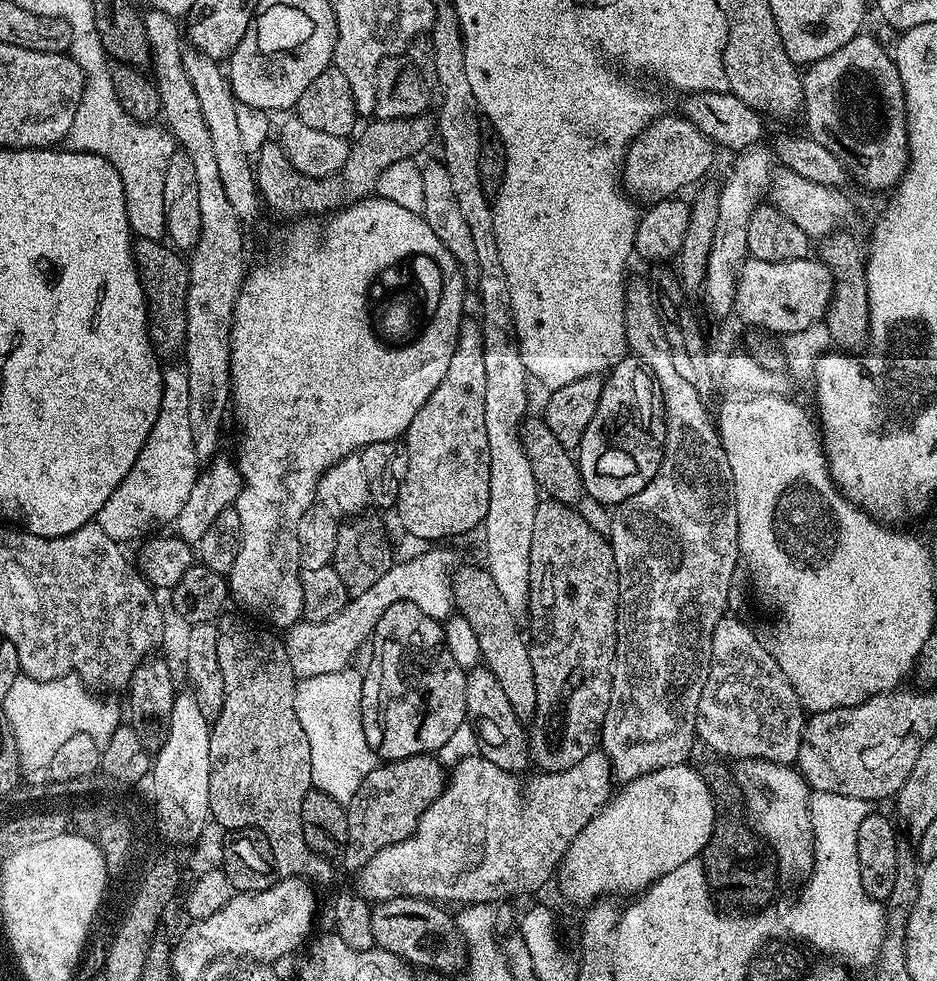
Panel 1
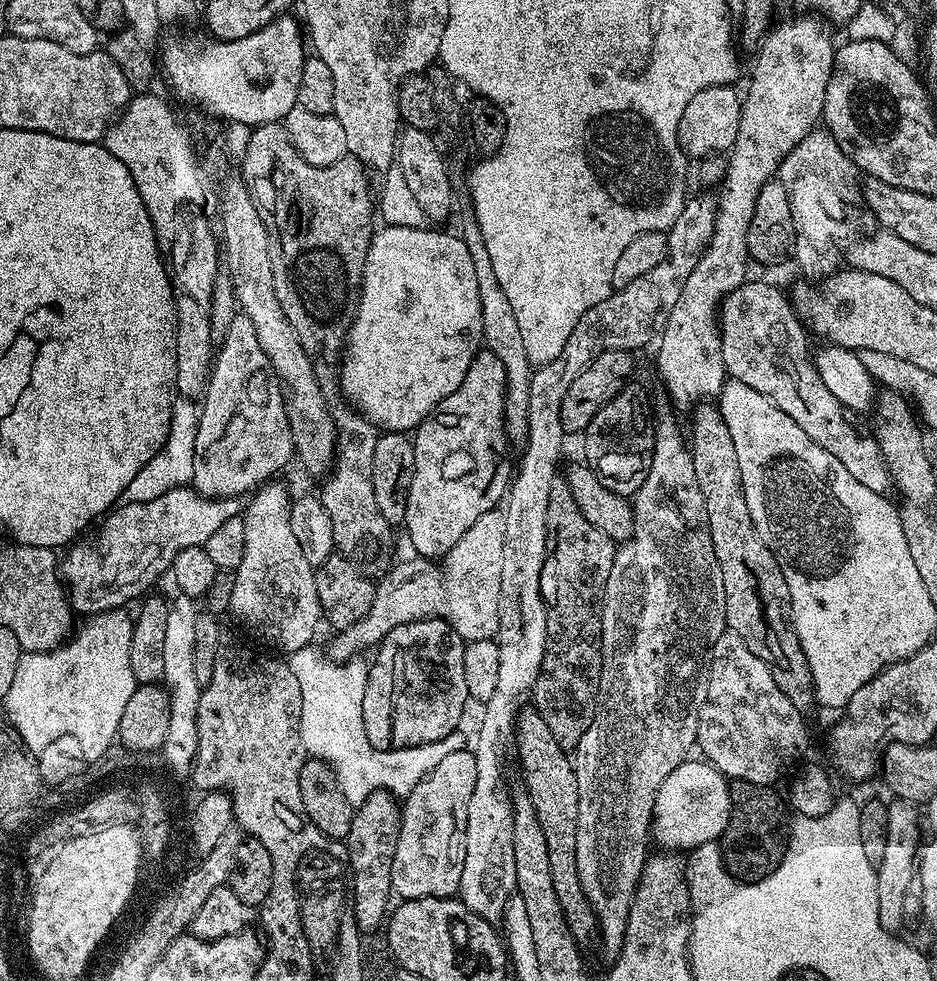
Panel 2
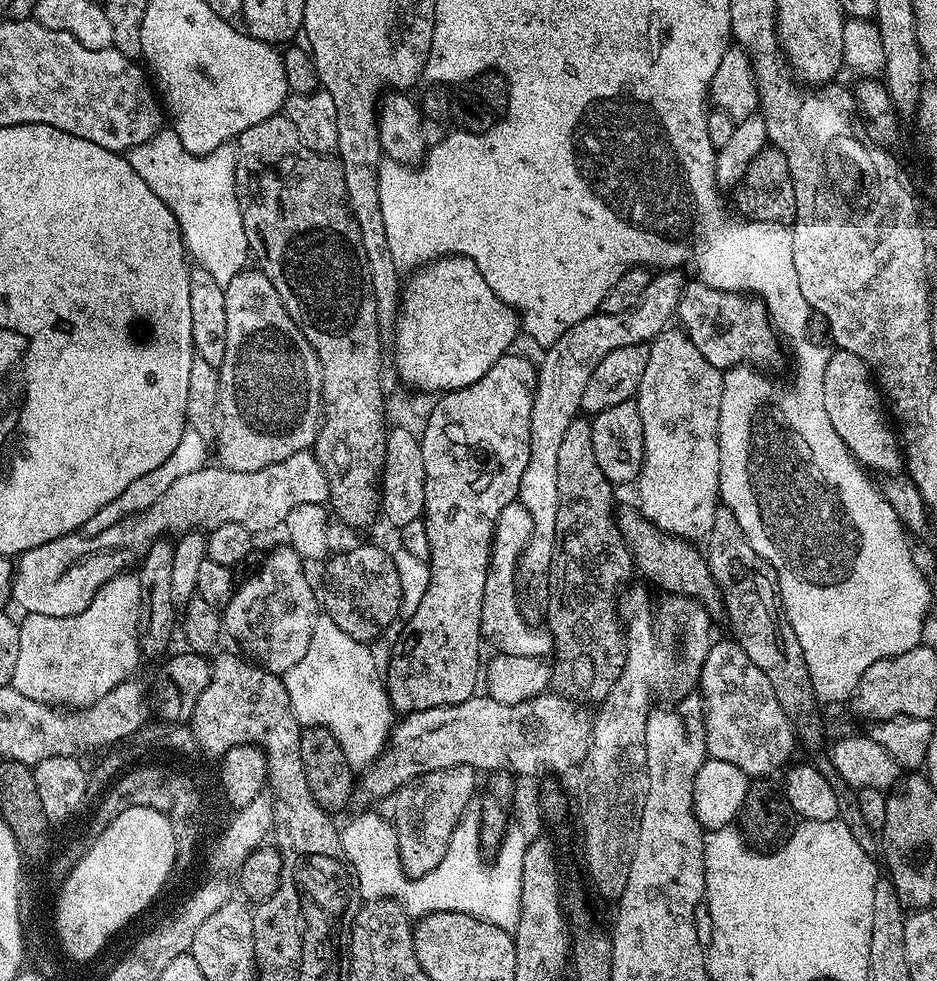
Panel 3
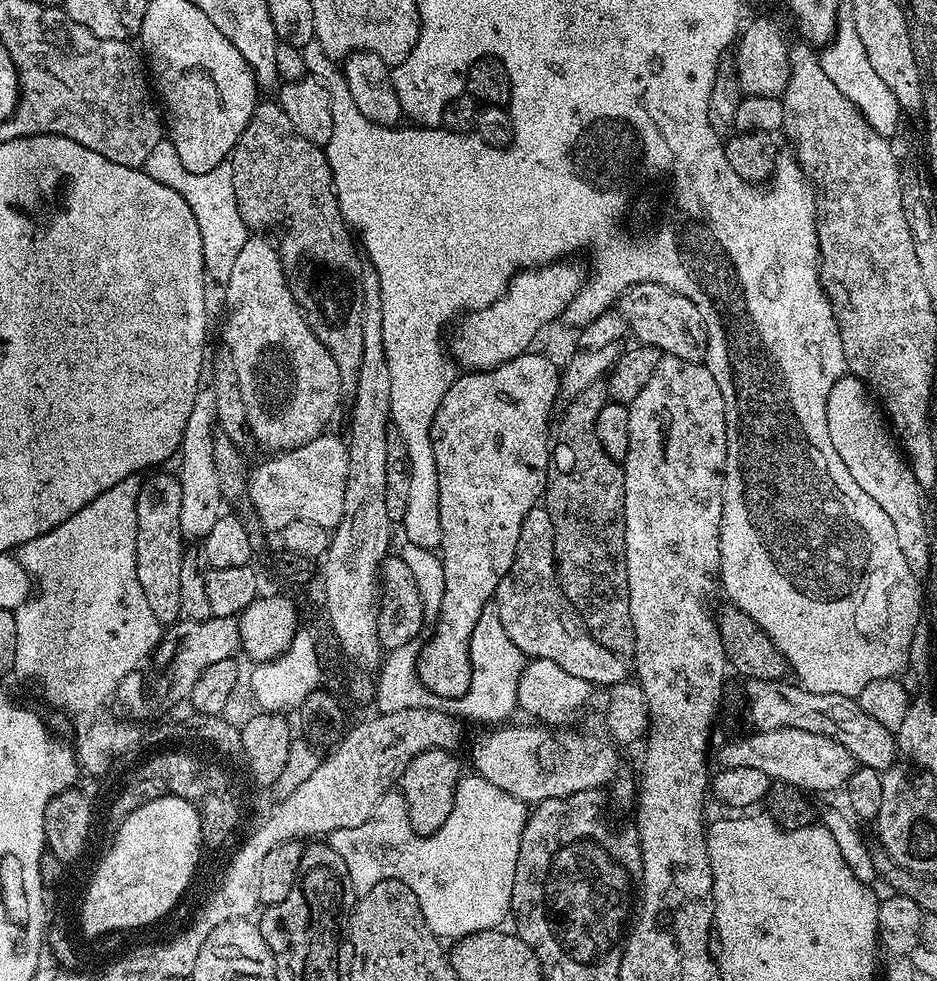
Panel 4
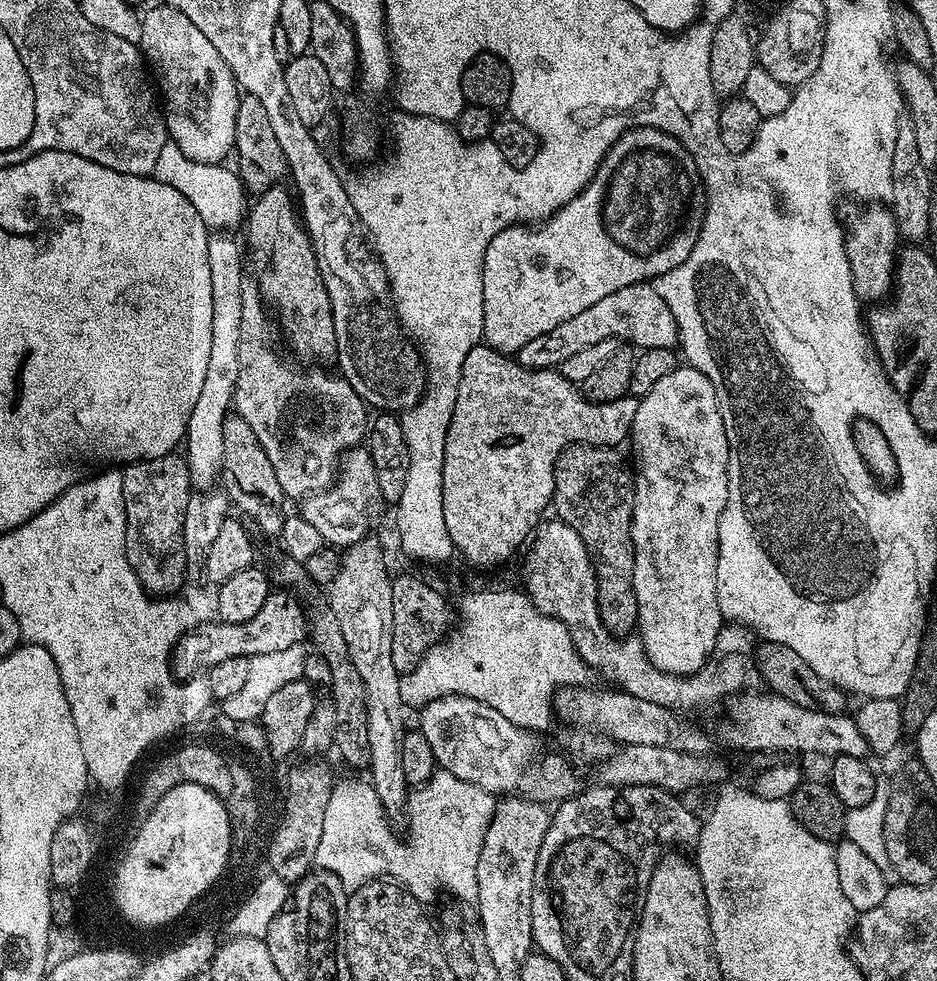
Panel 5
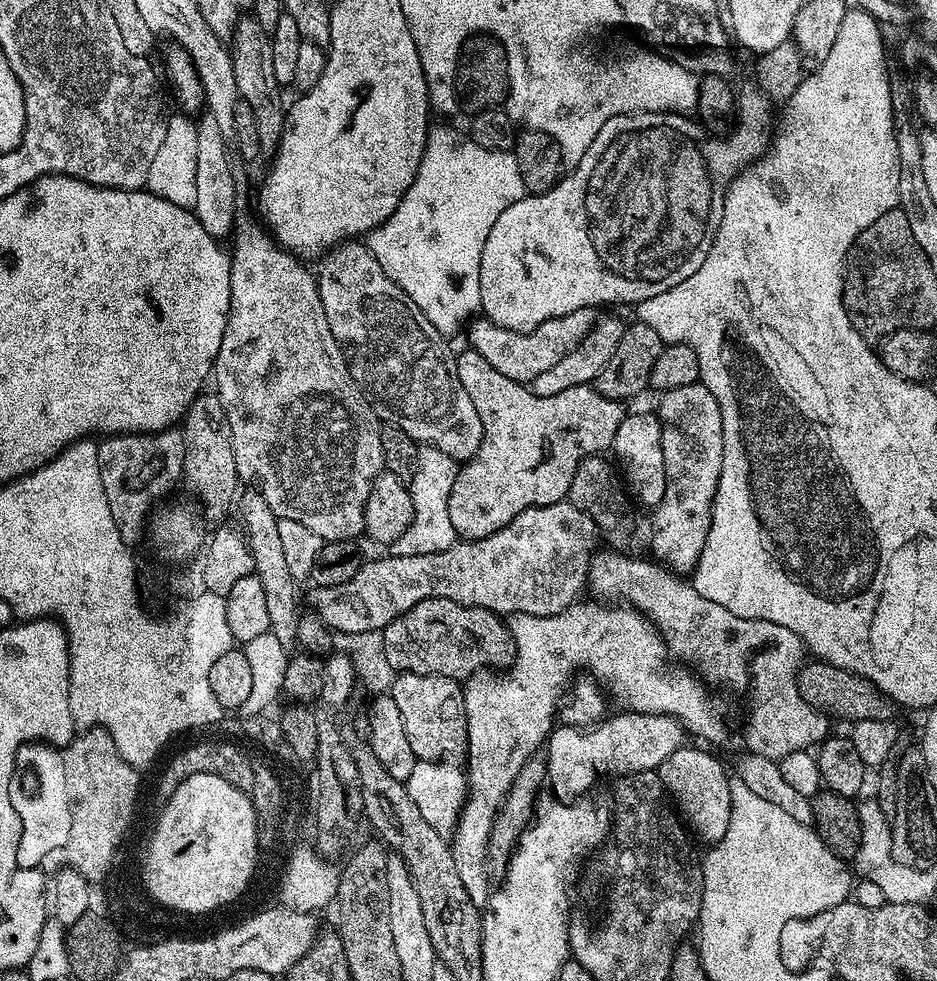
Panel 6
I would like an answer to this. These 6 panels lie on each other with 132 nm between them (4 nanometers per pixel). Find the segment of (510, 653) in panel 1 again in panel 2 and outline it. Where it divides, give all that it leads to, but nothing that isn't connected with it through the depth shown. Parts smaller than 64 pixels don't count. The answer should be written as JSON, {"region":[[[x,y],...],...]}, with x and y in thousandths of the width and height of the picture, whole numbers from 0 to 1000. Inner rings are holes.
{"region":[[[571,720],[556,721],[551,729],[549,758],[551,771],[555,774],[555,787],[559,790],[558,806],[562,807],[574,830],[574,839],[578,842],[578,851],[583,853],[583,866],[587,871],[587,895],[591,899],[591,911],[596,911],[596,920],[600,923],[600,932],[604,932],[604,944],[613,952],[615,962],[620,968],[635,963],[638,958],[636,933],[630,919],[623,913],[621,899],[617,899],[615,882],[615,859],[617,858],[617,793],[607,768],[596,760],[596,752],[583,740],[583,732]]]}

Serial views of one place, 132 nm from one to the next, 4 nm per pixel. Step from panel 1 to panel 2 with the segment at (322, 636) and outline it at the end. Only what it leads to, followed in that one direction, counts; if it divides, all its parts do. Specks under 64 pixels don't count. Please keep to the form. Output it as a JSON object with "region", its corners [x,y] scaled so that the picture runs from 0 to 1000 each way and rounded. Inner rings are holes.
{"region":[[[533,517],[524,518],[479,563],[473,564],[474,583],[464,575],[464,570],[447,569],[440,573],[424,574],[404,588],[401,595],[401,609],[395,622],[378,638],[364,640],[359,649],[351,654],[348,665],[360,675],[375,673],[385,668],[387,661],[400,662],[412,646],[419,644],[425,638],[436,636],[443,632],[474,632],[481,643],[488,644],[494,652],[524,652],[534,641],[531,630],[531,606],[536,606],[536,552],[540,552],[540,528]]]}

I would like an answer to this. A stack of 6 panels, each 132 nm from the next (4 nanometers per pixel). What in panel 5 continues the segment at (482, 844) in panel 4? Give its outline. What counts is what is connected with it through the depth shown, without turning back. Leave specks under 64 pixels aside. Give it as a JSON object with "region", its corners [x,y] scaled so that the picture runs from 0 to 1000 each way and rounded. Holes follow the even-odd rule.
{"region":[[[466,785],[454,799],[435,808],[435,857],[430,860],[418,849],[419,841],[392,794],[360,794],[354,800],[352,818],[348,818],[336,884],[356,891],[372,911],[396,897],[417,895],[454,924],[460,923],[460,917],[470,908],[479,909],[487,917],[507,918],[510,871],[530,819],[530,812],[514,805],[514,801],[506,801],[506,797]],[[423,881],[427,885],[423,885]]]}

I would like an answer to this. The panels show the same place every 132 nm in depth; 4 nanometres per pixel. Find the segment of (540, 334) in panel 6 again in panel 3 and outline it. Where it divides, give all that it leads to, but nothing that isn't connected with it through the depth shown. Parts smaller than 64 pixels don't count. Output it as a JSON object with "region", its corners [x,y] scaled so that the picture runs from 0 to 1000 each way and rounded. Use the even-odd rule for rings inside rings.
{"region":[[[745,283],[740,284],[740,290],[739,286],[731,288],[720,325],[736,349],[745,353],[749,365],[769,377],[794,372],[815,373],[811,371],[822,370],[832,355],[834,348],[814,306],[789,298],[772,298],[753,292]]]}

